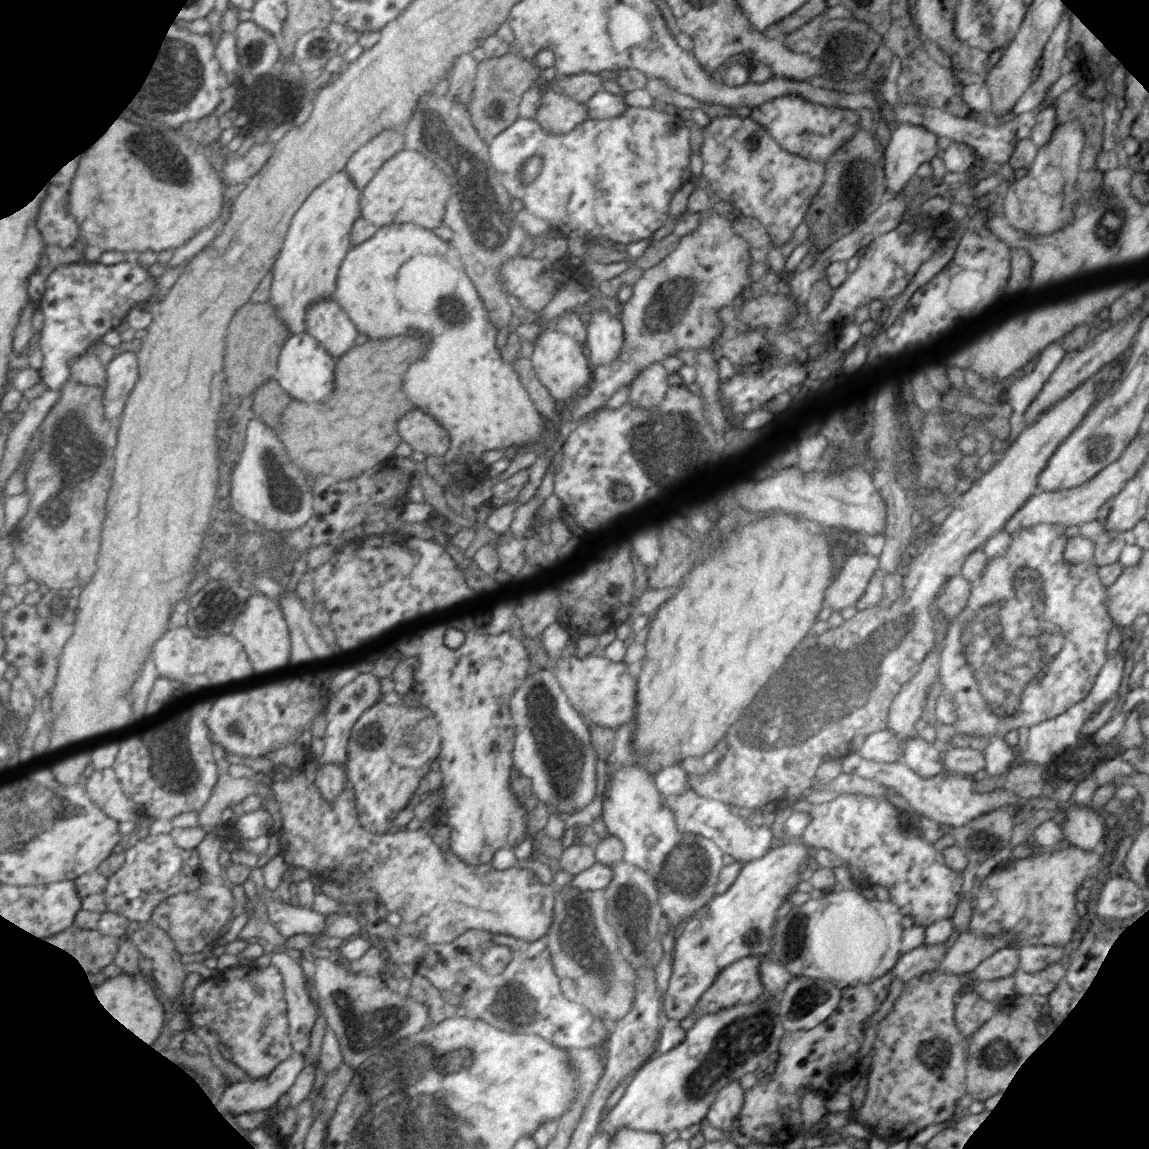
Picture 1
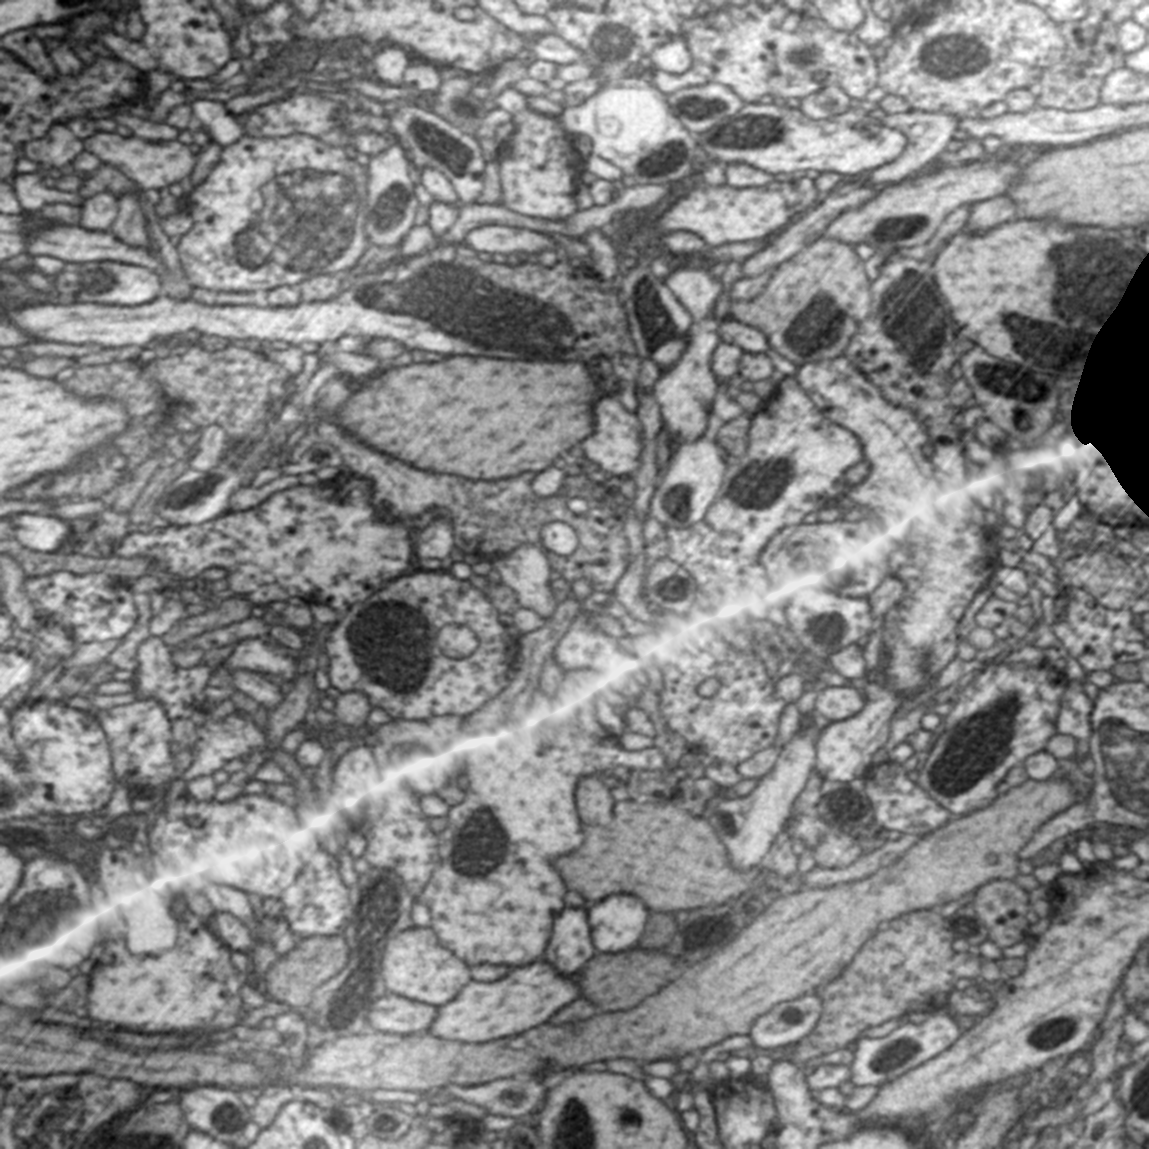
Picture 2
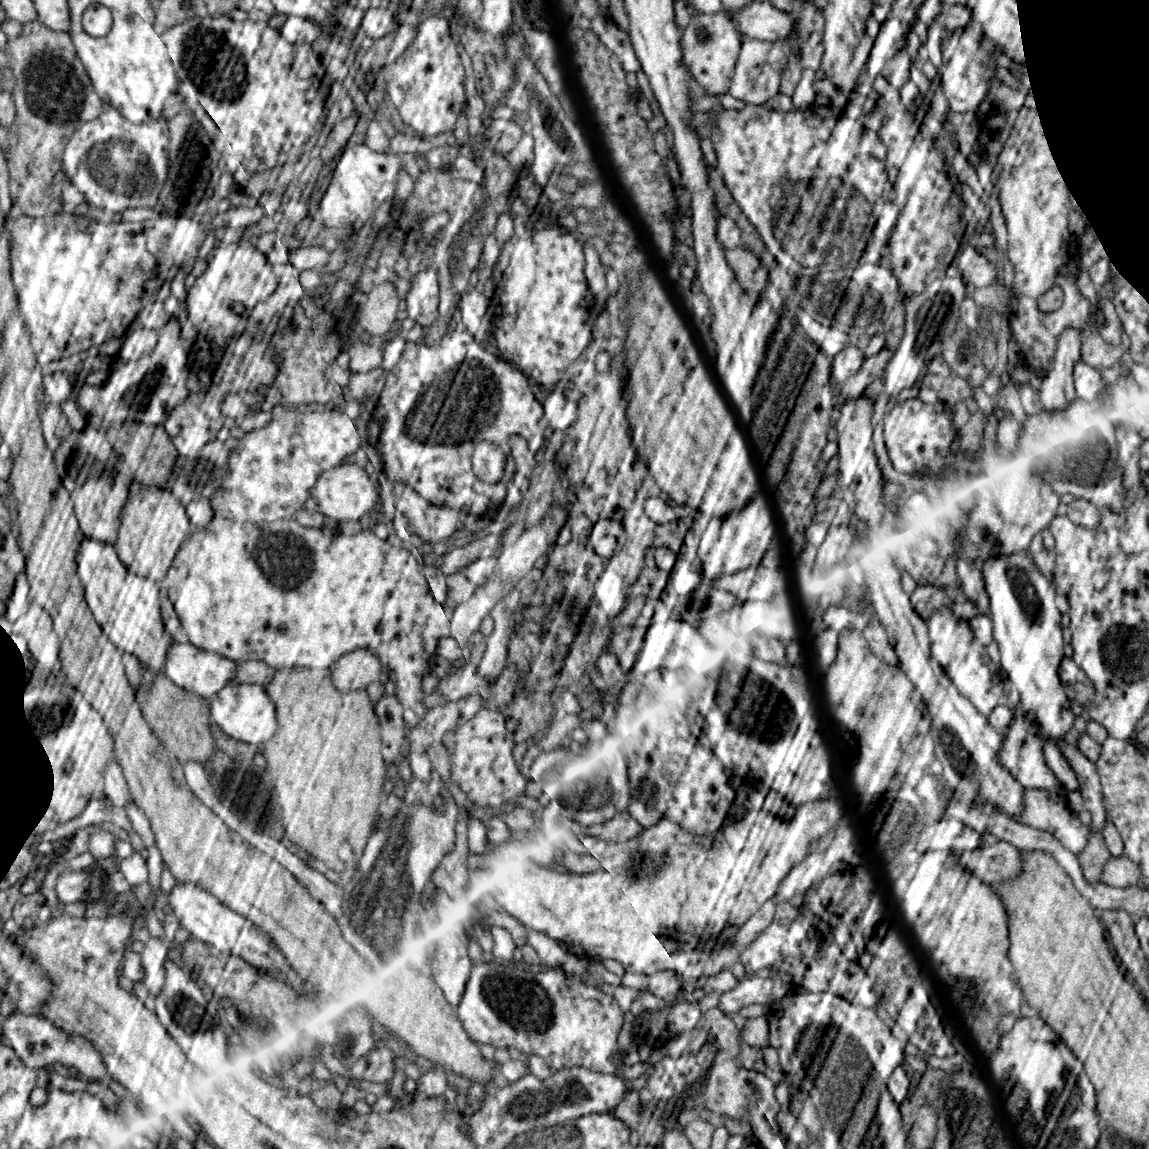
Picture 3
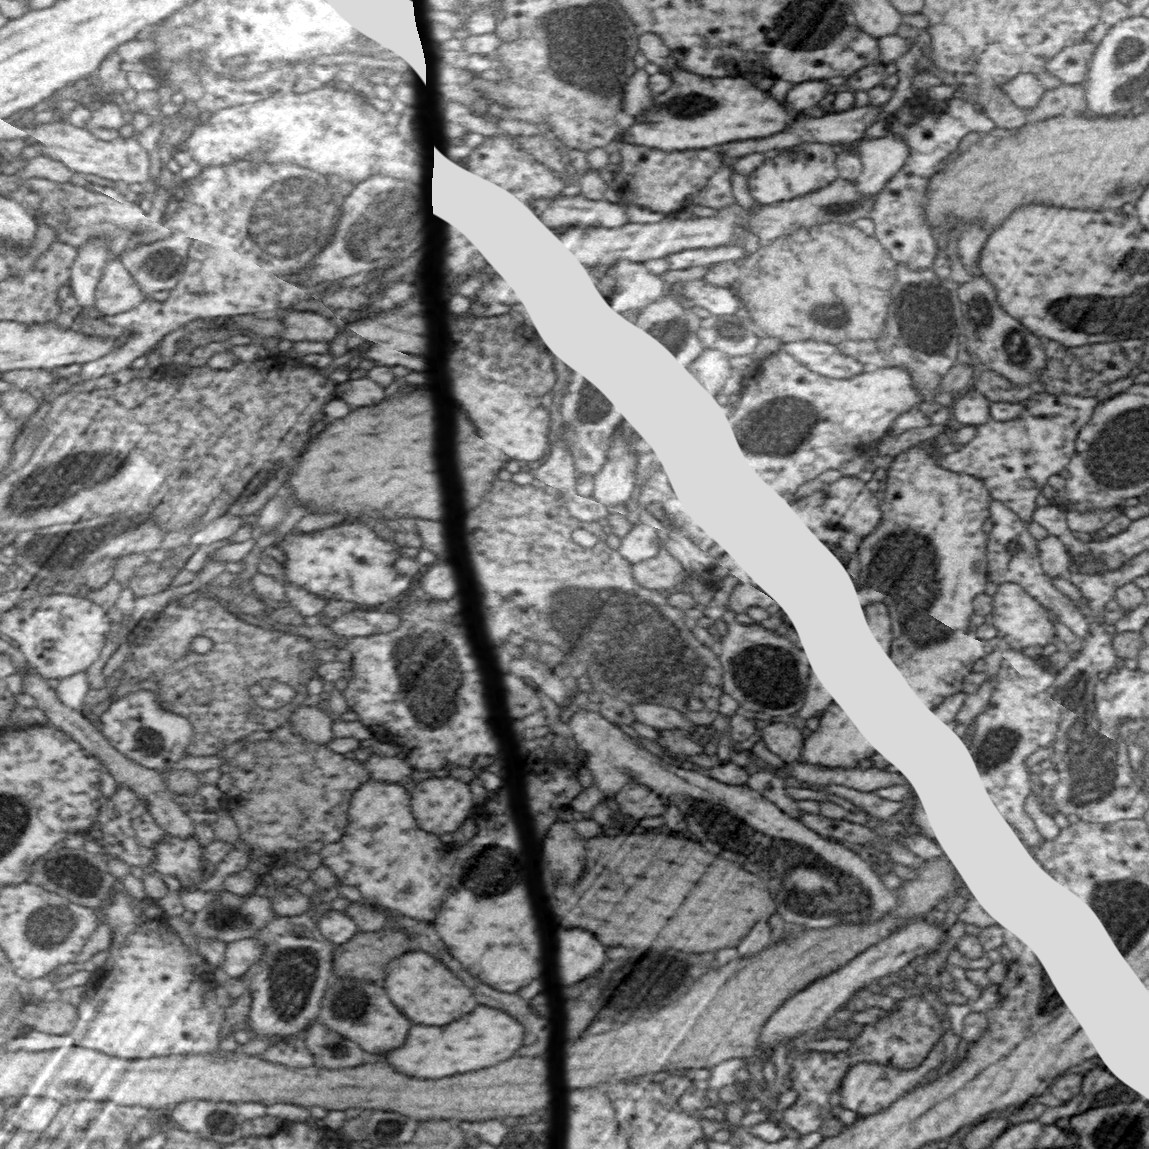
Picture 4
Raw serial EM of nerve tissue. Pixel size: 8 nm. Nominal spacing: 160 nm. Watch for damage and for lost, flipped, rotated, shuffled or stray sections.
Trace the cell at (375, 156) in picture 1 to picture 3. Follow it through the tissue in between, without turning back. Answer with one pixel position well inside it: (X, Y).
(98, 504)

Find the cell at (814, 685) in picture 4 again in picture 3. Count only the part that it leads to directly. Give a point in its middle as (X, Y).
(619, 829)

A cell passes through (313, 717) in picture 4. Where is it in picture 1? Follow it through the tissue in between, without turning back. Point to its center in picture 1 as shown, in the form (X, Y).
(773, 312)

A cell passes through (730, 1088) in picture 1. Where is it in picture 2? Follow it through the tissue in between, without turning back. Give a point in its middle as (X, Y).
(832, 101)

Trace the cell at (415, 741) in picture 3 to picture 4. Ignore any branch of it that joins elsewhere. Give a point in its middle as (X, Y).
(636, 801)

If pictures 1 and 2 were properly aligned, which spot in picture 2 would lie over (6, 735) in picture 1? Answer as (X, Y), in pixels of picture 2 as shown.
(1091, 881)

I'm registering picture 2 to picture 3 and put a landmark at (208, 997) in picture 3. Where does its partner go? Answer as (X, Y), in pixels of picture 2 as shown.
(879, 1027)

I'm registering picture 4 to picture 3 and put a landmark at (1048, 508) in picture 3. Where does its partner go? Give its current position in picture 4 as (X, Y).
(646, 68)

